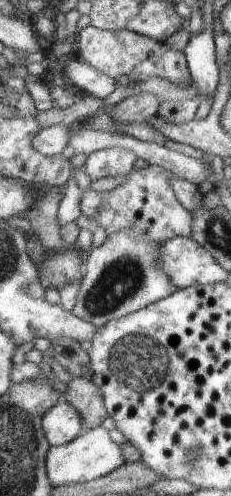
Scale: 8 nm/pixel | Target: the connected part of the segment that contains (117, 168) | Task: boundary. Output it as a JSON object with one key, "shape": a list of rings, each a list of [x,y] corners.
{"shape":[[[110,148],[92,152],[87,157],[83,170],[94,181],[105,177],[131,175],[135,162],[137,154],[123,148]]]}

